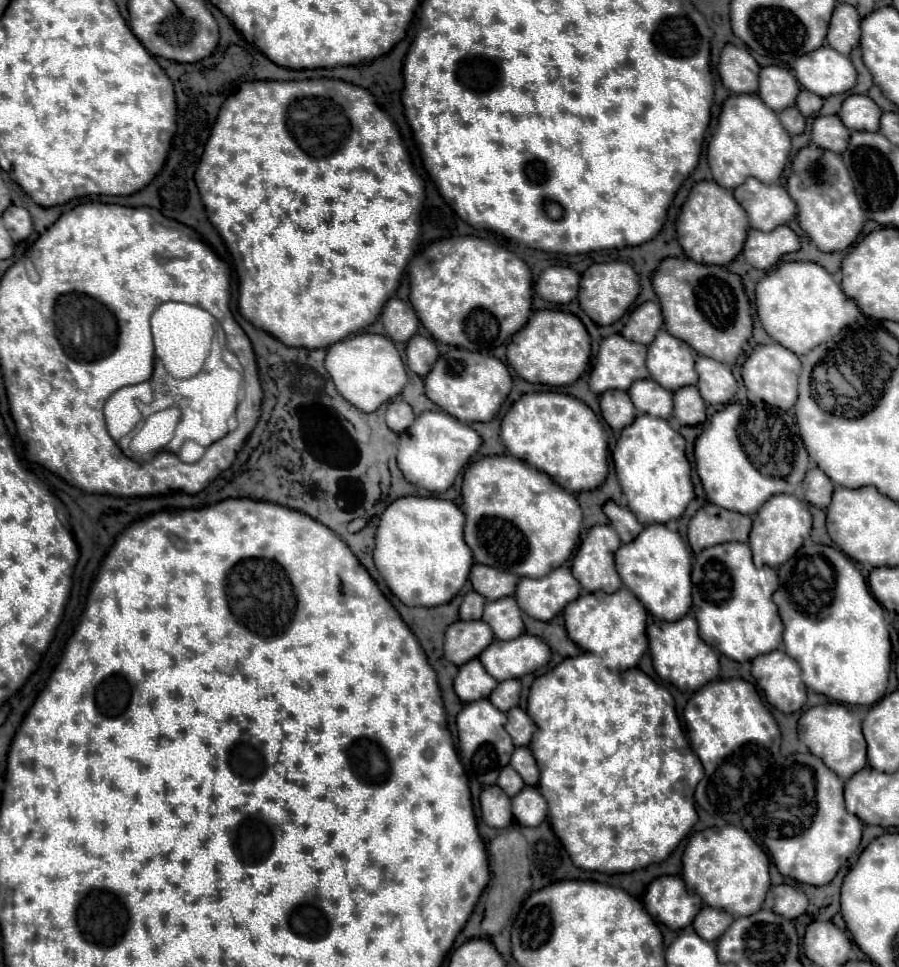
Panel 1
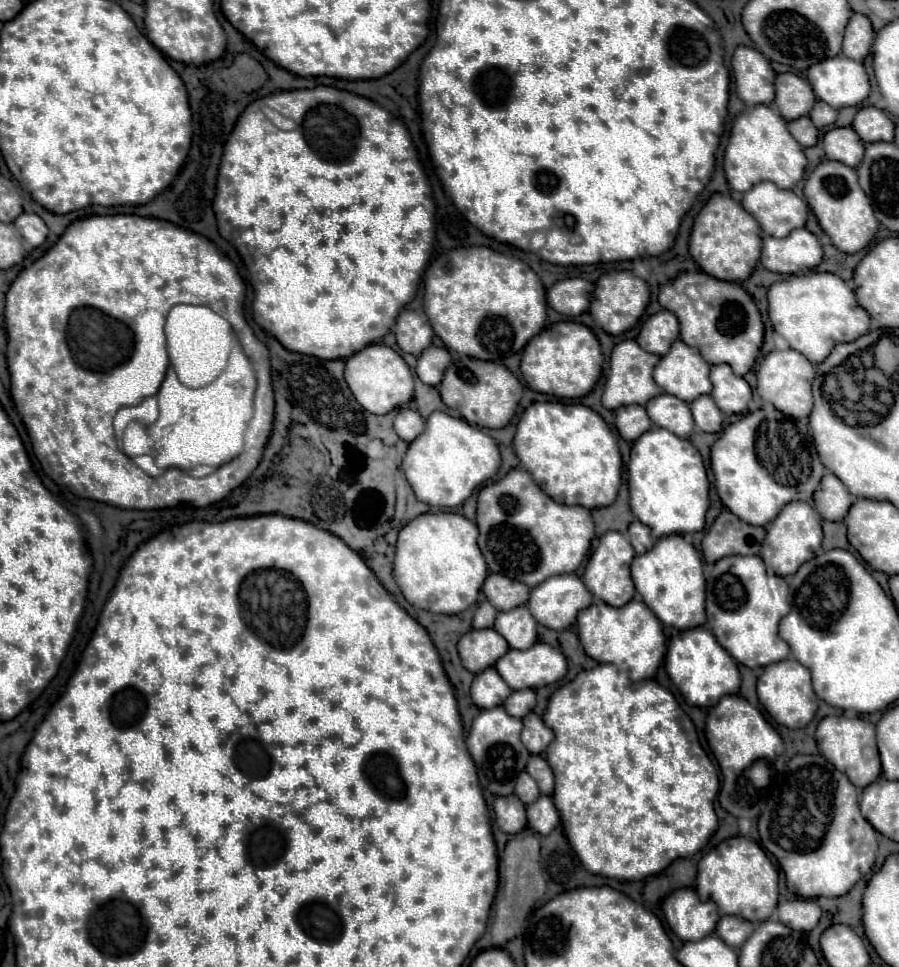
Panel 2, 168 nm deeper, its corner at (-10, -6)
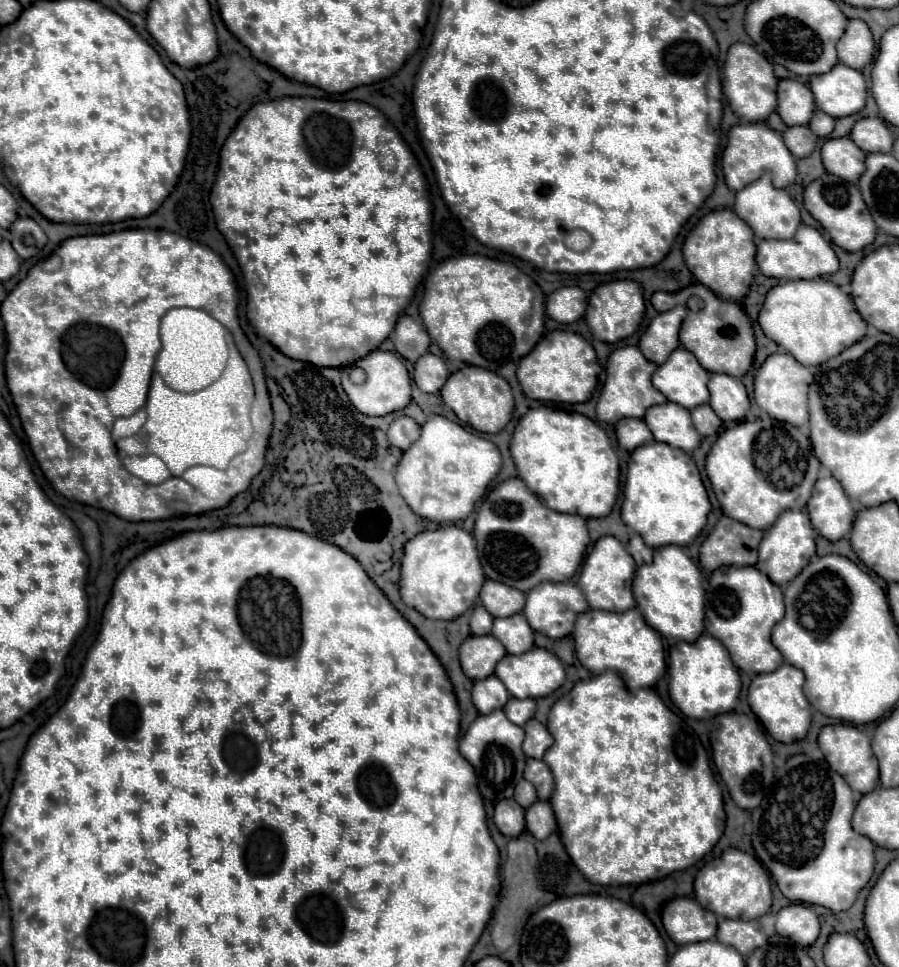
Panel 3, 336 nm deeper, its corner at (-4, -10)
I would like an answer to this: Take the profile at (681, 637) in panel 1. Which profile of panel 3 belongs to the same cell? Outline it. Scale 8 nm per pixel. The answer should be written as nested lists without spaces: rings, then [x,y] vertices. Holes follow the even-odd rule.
[[[704,633],[698,637],[696,643],[678,641],[670,649],[668,671],[670,671],[670,699],[686,717],[712,719],[736,707],[740,695],[740,675],[722,641],[714,639],[712,635]]]

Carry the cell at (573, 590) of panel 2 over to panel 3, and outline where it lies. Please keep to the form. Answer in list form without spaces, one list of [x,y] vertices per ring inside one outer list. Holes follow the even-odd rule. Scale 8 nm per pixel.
[[[544,583],[544,585],[536,585],[534,589],[530,589],[526,593],[524,617],[528,617],[528,623],[532,625],[534,631],[540,631],[540,633],[544,633],[546,637],[552,637],[552,639],[562,639],[562,637],[572,633],[576,617],[580,613],[584,613],[586,609],[588,609],[588,603],[584,601],[584,595],[580,593],[580,589],[576,585]]]

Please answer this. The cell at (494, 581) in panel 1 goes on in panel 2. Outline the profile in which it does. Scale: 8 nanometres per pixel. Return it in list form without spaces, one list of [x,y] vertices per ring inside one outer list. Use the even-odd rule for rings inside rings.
[[[490,573],[486,577],[482,589],[486,593],[486,599],[498,611],[506,611],[506,609],[514,609],[518,605],[524,605],[530,597],[530,587],[522,585],[520,581],[508,579],[506,575],[500,575],[500,573]]]

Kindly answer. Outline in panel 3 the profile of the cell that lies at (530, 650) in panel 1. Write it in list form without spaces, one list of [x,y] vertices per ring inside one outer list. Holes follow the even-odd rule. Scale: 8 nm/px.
[[[534,647],[522,655],[506,655],[504,661],[500,661],[500,665],[496,665],[496,677],[500,677],[500,681],[504,681],[508,693],[516,699],[538,699],[538,697],[548,697],[550,693],[554,693],[566,679],[564,673],[564,665],[560,663],[560,659],[556,655],[552,655],[546,649]]]

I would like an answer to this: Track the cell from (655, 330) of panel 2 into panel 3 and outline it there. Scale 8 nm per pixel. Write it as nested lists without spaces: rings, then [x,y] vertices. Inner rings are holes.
[[[684,307],[660,313],[650,321],[638,343],[640,351],[644,353],[644,357],[648,357],[648,361],[662,365],[670,357],[670,353],[680,347],[678,333],[682,321],[684,321]]]

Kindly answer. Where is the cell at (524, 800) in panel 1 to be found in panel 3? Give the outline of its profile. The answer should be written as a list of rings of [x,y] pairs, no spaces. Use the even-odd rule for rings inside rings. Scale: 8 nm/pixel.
[[[536,801],[536,805],[526,809],[526,829],[536,839],[546,839],[556,831],[556,817],[548,801]]]

